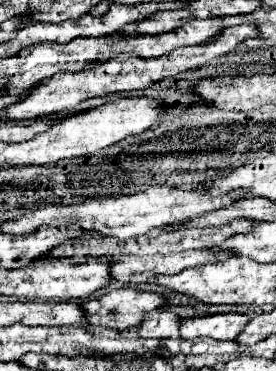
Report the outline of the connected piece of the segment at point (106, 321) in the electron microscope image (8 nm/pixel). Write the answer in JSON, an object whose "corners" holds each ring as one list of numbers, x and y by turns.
{"corners":[[119,288,85,302,85,312,89,314,91,326,125,330,137,326,147,312,163,306,167,306,167,298,163,294]]}

